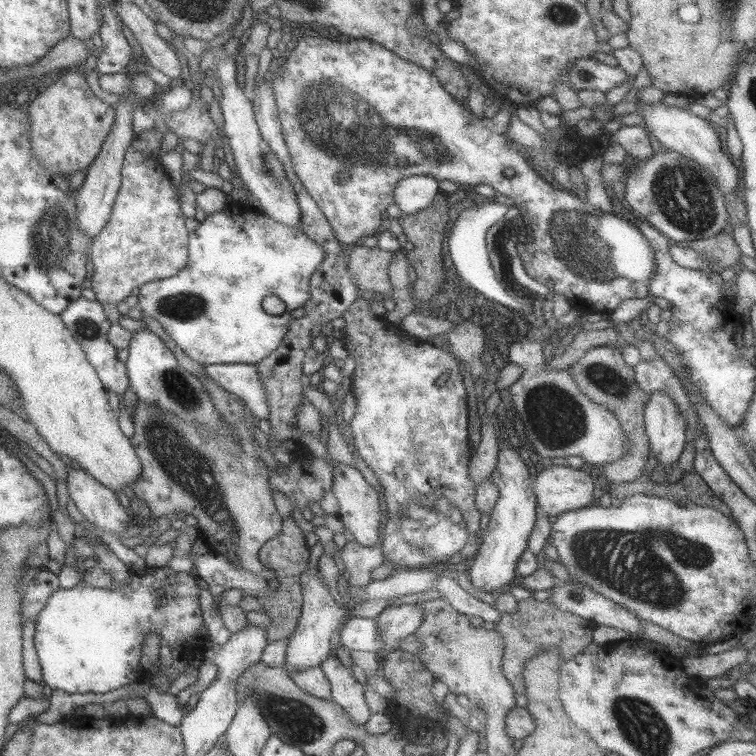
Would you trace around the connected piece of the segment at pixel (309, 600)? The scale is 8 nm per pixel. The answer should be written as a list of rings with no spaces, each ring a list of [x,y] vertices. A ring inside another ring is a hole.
[[[318,541],[309,550],[309,564],[307,570],[299,576],[301,585],[301,612],[293,632],[289,636],[285,650],[284,670],[288,672],[299,672],[309,668],[320,666],[331,653],[329,638],[333,630],[337,629],[339,622],[345,615],[351,616],[345,606],[339,607],[331,596],[331,592],[326,587],[319,575],[317,563],[322,554],[323,544]]]

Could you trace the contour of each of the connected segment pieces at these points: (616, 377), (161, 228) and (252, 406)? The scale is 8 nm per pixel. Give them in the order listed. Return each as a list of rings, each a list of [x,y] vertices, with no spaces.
[[[596,345],[585,351],[576,362],[573,362],[566,370],[569,370],[577,388],[589,398],[589,400],[604,406],[615,415],[621,424],[621,430],[625,432],[625,438],[629,442],[629,449],[625,449],[622,456],[615,462],[605,464],[598,474],[598,481],[606,482],[633,482],[640,480],[643,467],[649,456],[648,436],[643,424],[643,406],[649,400],[649,393],[641,391],[634,379],[634,370],[626,364],[620,350],[613,350],[607,346]]]
[[[131,145],[125,149],[120,188],[107,223],[90,242],[93,264],[90,289],[101,305],[117,305],[133,288],[175,276],[188,261],[188,233],[176,192],[155,156],[143,155]]]
[[[225,363],[204,365],[203,369],[211,380],[215,380],[225,392],[239,398],[239,402],[259,420],[267,420],[269,406],[265,388],[259,382],[255,364]]]

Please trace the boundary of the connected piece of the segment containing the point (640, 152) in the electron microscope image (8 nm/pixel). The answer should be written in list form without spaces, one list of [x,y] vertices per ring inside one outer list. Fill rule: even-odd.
[[[620,125],[619,130],[609,133],[609,142],[617,142],[625,150],[628,159],[649,160],[653,156],[647,132],[641,126]]]

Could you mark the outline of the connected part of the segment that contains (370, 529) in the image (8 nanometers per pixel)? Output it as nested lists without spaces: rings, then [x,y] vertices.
[[[336,462],[332,466],[332,471],[332,492],[338,502],[337,517],[342,522],[347,537],[355,540],[361,546],[373,546],[380,542],[382,537],[381,529],[379,530],[381,511],[379,511],[377,491],[365,481],[359,470],[354,467]]]

